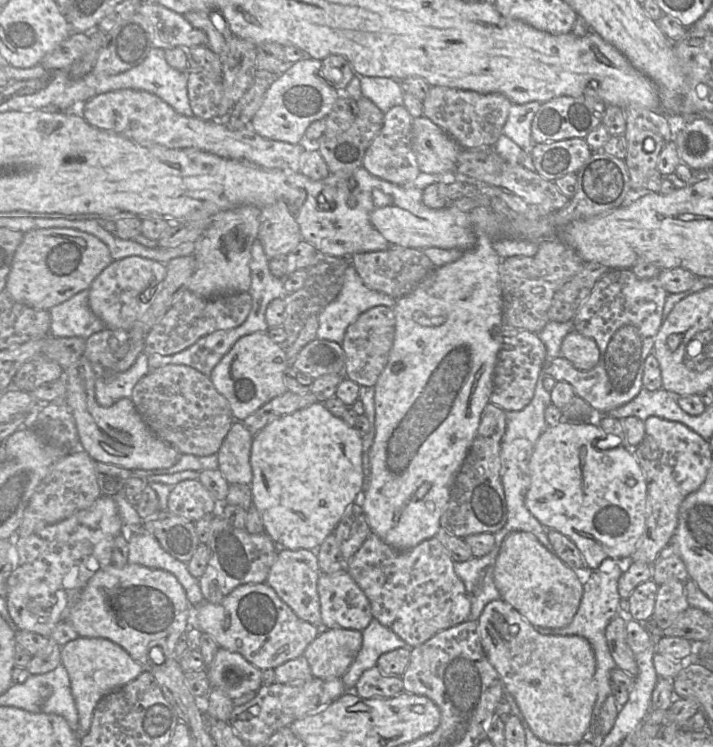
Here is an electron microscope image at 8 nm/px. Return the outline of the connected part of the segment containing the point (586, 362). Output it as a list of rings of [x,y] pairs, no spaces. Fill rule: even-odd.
[[[573,329],[563,339],[560,354],[572,365],[582,371],[596,366],[600,358],[600,351],[596,342]]]

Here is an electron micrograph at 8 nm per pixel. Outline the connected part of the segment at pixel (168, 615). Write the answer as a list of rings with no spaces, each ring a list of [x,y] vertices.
[[[132,563],[122,568],[111,564],[97,570],[89,579],[79,600],[68,612],[65,621],[72,625],[79,636],[105,638],[118,644],[143,667],[143,671],[149,671],[154,663],[149,656],[152,647],[159,646],[165,658],[176,657],[177,641],[181,634],[192,625],[192,605],[184,588],[171,572]]]

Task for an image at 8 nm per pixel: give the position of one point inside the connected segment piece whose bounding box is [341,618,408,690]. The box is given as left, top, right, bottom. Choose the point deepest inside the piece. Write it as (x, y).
(377, 639)

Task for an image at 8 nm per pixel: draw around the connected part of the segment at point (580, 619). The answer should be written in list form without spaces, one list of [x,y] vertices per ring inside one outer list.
[[[631,557],[622,559],[606,558],[597,569],[588,568],[591,573],[583,584],[580,605],[571,623],[566,627],[555,629],[533,626],[536,631],[543,635],[578,635],[589,641],[596,660],[595,681],[597,685],[597,698],[593,708],[593,718],[599,714],[603,703],[612,694],[611,671],[617,666],[609,651],[605,632],[608,623],[616,615],[624,613],[626,600],[623,600],[618,593],[618,580],[621,574],[630,567],[631,563]]]

